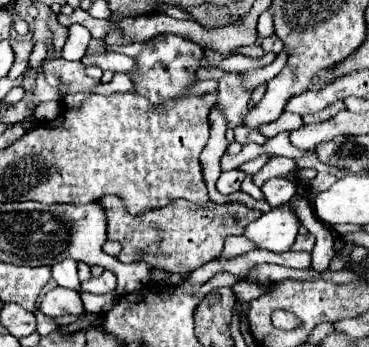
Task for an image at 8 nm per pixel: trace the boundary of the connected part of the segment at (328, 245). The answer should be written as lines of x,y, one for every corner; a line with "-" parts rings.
297,194
295,198
299,200
299,212
297,212
297,216
299,216
301,224
309,230
309,234
315,238
315,248
311,252
311,256
313,256
313,264
311,266
317,272
323,272
323,270
329,268
329,262
335,256
335,252
333,252
333,240
335,240
335,236
333,236
333,232
331,232
331,228
327,224
319,222
313,216
313,210
311,210
311,204
309,204
307,198
303,198
301,194

